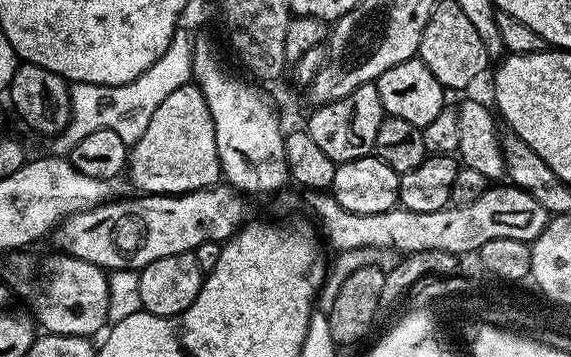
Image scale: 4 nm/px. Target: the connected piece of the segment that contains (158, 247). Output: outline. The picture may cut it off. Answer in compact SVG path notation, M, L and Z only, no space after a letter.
M229 184L193 190L190 194L142 194L138 198L130 197L103 202L91 210L68 215L58 223L52 234L62 249L59 251L71 258L88 260L107 272L139 271L152 264L152 260L189 254L200 248L200 244L225 244L247 221L247 199Z

